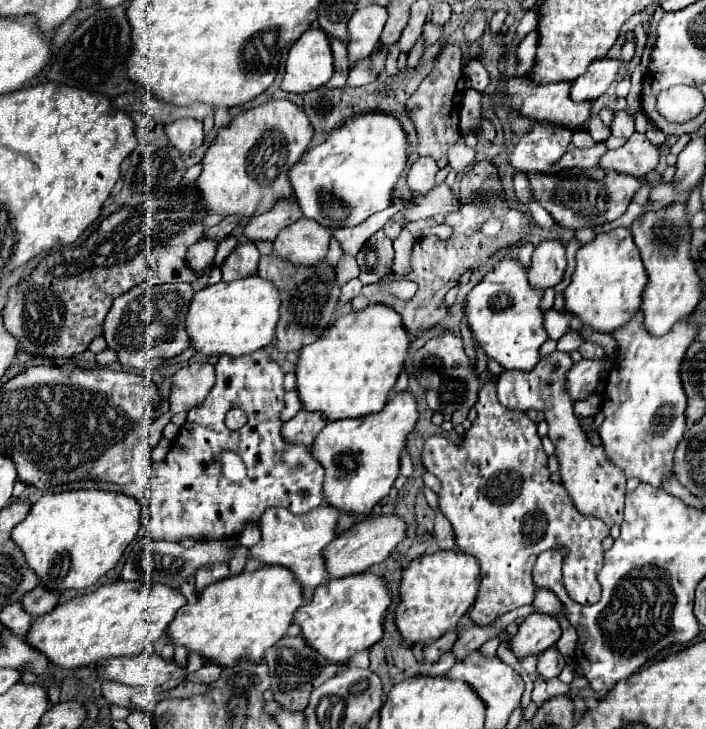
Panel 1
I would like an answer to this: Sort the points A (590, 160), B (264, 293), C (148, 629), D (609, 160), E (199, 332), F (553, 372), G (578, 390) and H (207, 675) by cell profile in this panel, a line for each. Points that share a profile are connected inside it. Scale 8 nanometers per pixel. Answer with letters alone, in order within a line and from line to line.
A
B E
C
D
F
G
H

